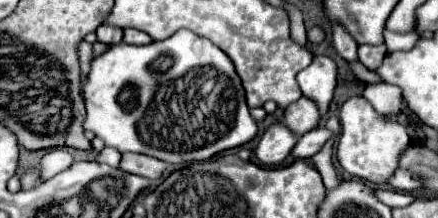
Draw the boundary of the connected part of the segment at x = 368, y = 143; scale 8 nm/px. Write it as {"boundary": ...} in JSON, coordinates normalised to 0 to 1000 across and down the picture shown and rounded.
{"boundary":[[[829,445],[792,454],[779,491],[774,546],[779,546],[783,601],[769,665],[769,729],[779,766],[811,812],[847,830],[852,849],[879,849],[884,821],[902,794],[916,702],[938,656],[938,628],[929,619],[925,583],[852,509],[847,472]]]}

